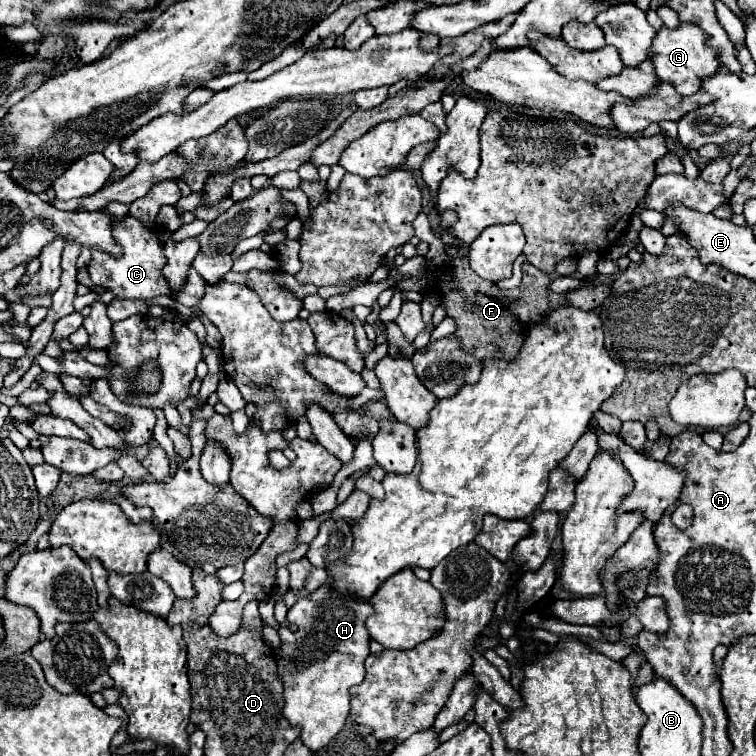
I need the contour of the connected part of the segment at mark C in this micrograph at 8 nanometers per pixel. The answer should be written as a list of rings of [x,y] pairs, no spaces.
[[[127,215],[121,221],[113,219],[113,237],[115,243],[123,249],[121,257],[111,257],[111,253],[103,253],[101,249],[91,249],[91,263],[87,267],[89,277],[95,287],[103,287],[111,291],[117,299],[155,299],[159,296],[169,296],[170,287],[163,276],[161,269],[167,259],[163,257],[163,245],[155,229],[149,229],[139,219]]]

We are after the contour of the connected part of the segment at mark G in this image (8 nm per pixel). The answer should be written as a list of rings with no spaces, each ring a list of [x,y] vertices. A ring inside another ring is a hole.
[[[679,23],[677,29],[669,29],[663,25],[653,39],[651,57],[649,57],[653,61],[657,79],[671,83],[679,95],[691,95],[691,93],[699,91],[701,79],[719,71],[719,67],[721,67],[717,61],[715,49],[705,47],[705,39],[707,39],[707,35],[703,29],[699,29],[699,25]]]

